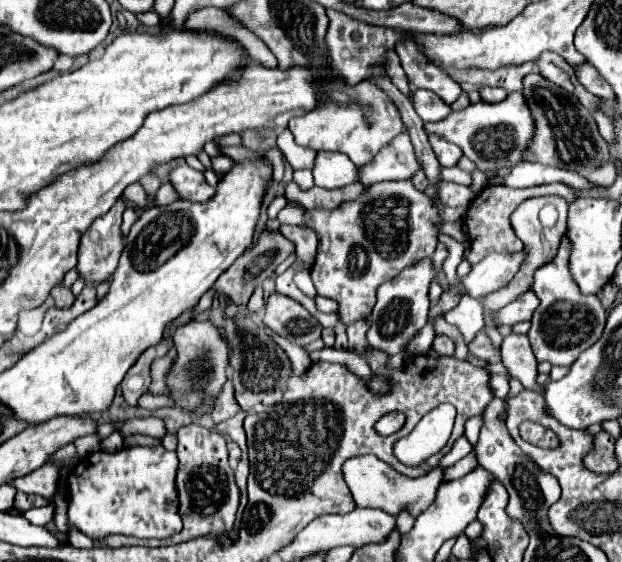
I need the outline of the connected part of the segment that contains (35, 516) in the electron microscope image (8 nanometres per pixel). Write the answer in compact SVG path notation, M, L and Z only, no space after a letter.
M49 502L47 506L41 506L41 508L31 508L23 514L31 524L39 524L39 526L45 526L49 524L53 518L55 518L55 504Z

